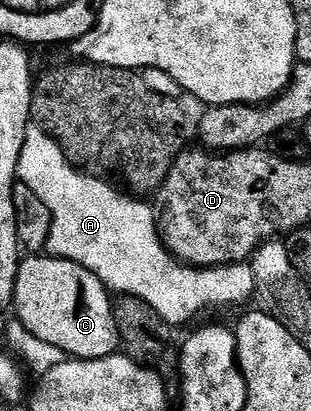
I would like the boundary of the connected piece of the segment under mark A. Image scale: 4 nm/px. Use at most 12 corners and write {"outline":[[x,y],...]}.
{"outline":[[26,129],[53,258],[170,326],[255,298],[249,262],[183,265],[149,202]]}

